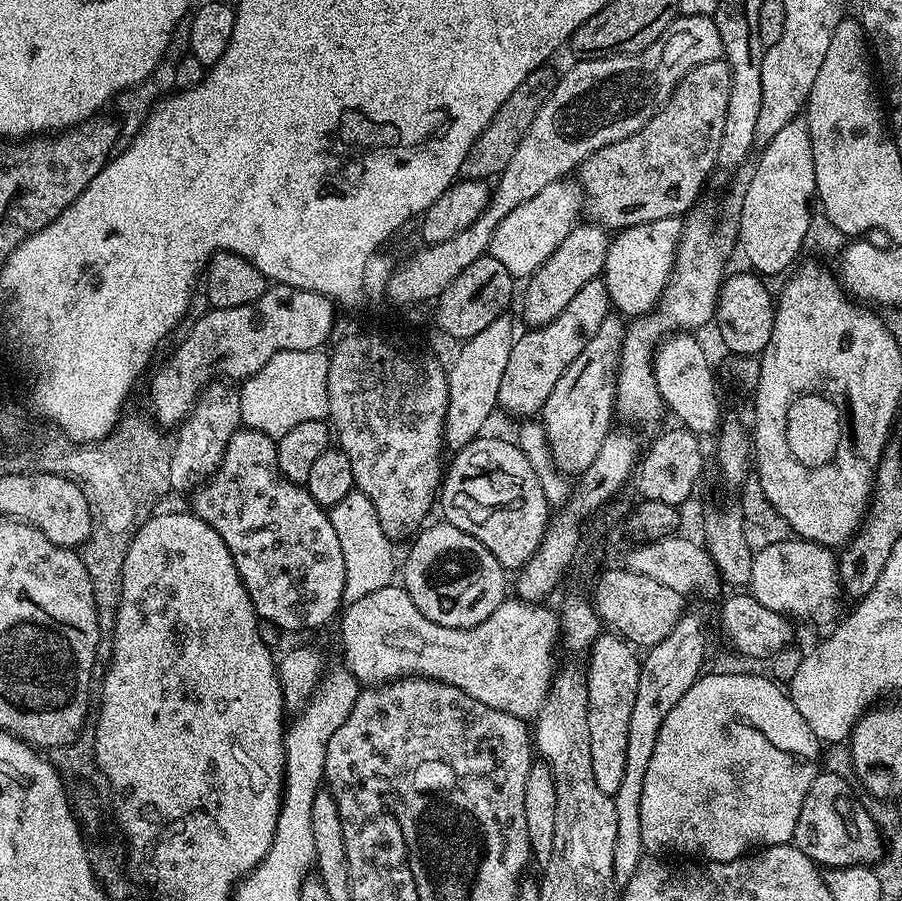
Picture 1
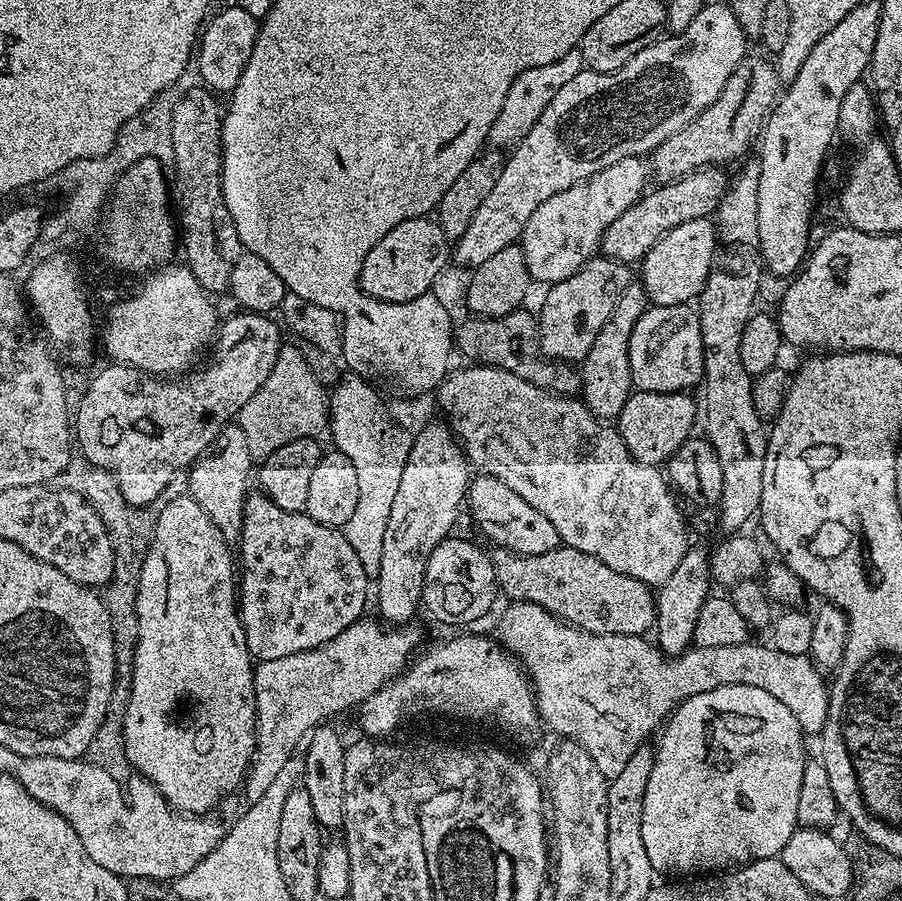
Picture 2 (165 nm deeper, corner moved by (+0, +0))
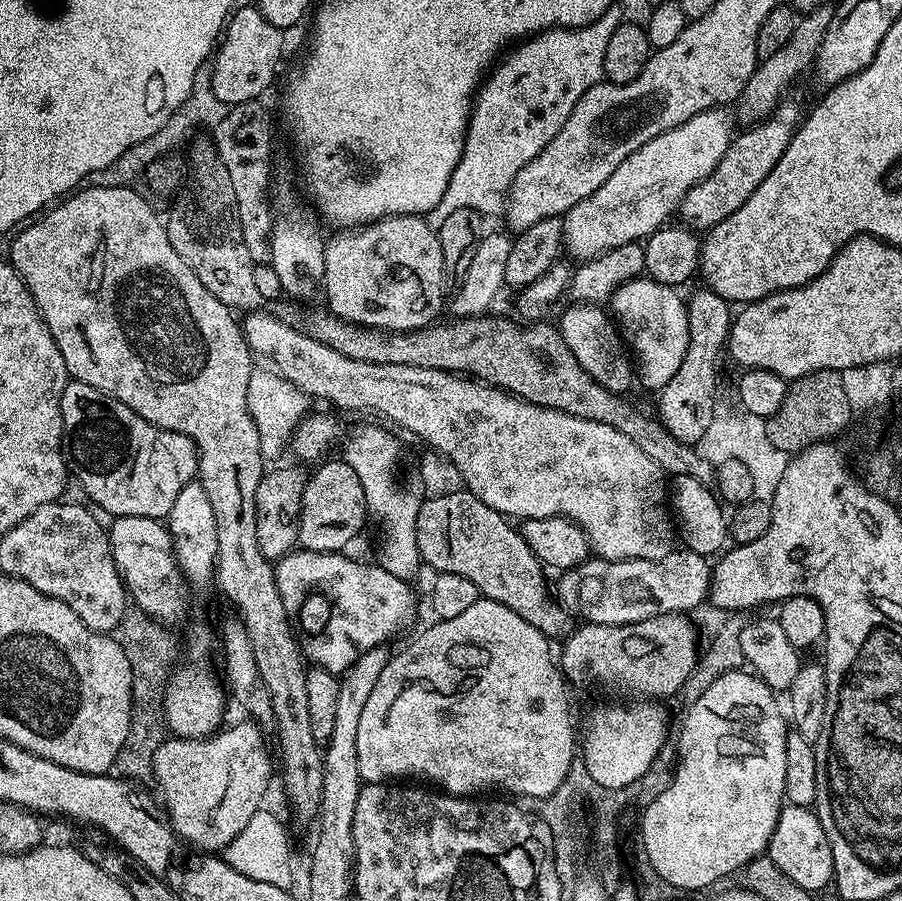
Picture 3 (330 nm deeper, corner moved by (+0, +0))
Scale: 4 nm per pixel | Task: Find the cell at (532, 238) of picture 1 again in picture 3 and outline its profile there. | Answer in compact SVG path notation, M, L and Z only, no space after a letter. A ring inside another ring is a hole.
M724 106L707 108L705 112L694 114L694 118L690 118L685 124L679 124L650 138L650 142L634 150L634 154L630 154L626 162L619 164L614 174L610 174L610 178L606 178L606 182L602 182L602 186L594 190L594 194L590 194L582 202L574 205L570 211L564 213L562 217L563 251L569 252L576 262L593 260L612 248L643 242L652 233L657 232L669 219L667 216L671 212L673 215L679 209L685 194L711 174L714 166L722 162L726 150L732 145L734 131L732 132L732 116L728 111L729 109Z

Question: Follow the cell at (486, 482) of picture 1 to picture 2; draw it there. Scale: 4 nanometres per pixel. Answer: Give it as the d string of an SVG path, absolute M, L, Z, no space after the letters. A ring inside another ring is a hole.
M477 475L468 485L466 508L467 511L472 511L472 520L476 523L477 530L490 543L496 544L492 546L497 549L515 552L518 556L537 556L561 547L560 535L558 530L554 530L550 518L534 510L534 506L526 502L522 494L514 494L514 490L510 490L510 486L498 478Z

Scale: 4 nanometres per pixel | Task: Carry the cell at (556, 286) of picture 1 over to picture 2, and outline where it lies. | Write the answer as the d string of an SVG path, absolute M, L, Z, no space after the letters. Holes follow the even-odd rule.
M720 166L699 168L698 171L686 174L680 180L669 180L661 183L656 186L660 188L654 189L653 192L651 189L647 194L641 196L635 204L632 204L626 210L622 210L622 214L618 214L618 218L614 218L614 222L610 222L610 226L604 232L604 239L600 241L599 251L612 260L617 260L623 264L629 266L639 265L648 251L665 234L670 230L674 230L674 226L682 226L682 222L690 222L694 218L711 217L715 213L720 204L720 199L728 192L730 183L729 173L726 174L724 171L725 169Z

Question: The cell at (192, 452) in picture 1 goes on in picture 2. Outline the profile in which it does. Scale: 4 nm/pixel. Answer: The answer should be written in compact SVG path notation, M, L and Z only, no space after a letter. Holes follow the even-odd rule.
M236 422L225 424L216 437L216 443L186 472L187 495L192 496L194 502L198 502L202 510L206 510L206 514L210 514L214 526L218 526L222 538L230 546L240 543L240 531L244 525L244 500L250 495L248 475L251 472L253 475L254 459L250 454L246 435Z

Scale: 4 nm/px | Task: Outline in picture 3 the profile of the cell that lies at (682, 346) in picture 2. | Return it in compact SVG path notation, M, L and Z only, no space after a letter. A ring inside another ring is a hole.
M647 278L627 280L616 288L610 301L610 312L634 357L638 380L648 388L659 390L678 374L688 345L688 306L671 284L659 284Z

